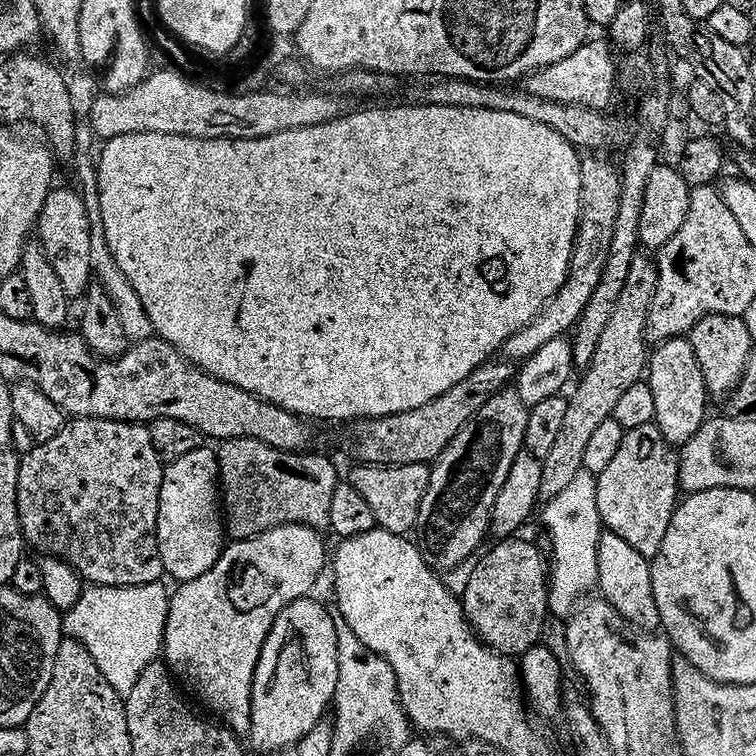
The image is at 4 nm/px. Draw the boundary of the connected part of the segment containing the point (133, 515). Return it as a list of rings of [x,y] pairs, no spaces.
[[[73,419],[65,423],[60,433],[48,444],[33,447],[32,451],[21,459],[20,473],[16,479],[16,515],[21,533],[31,547],[33,544],[38,551],[44,552],[40,554],[69,564],[80,575],[80,579],[89,585],[102,588],[133,588],[159,581],[162,576],[162,565],[156,546],[156,523],[165,467],[165,461],[161,460],[154,450],[154,444],[150,442],[150,434],[144,424],[125,424],[122,420]]]

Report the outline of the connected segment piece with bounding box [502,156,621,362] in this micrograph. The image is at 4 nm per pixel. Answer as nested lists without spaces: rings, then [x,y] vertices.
[[[590,156],[581,161],[583,206],[580,211],[579,230],[576,232],[575,250],[572,252],[572,267],[562,290],[552,299],[548,307],[535,317],[518,334],[507,340],[503,355],[512,362],[528,360],[548,342],[567,335],[580,320],[586,303],[593,297],[594,289],[602,276],[602,270],[609,260],[610,243],[614,234],[614,224],[621,206],[621,175],[602,158]]]

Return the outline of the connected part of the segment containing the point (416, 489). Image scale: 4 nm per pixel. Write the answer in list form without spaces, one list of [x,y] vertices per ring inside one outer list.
[[[363,462],[355,466],[357,468],[346,476],[347,483],[352,484],[354,490],[362,494],[362,498],[366,498],[370,510],[374,510],[377,525],[385,532],[407,537],[418,522],[418,514],[422,510],[422,498],[426,498],[426,490],[430,486],[431,467],[427,464],[377,466]]]

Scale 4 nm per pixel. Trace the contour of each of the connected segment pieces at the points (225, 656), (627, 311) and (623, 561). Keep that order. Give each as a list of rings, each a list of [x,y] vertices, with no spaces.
[[[287,524],[281,528],[275,528],[269,532],[263,532],[261,536],[256,536],[252,540],[237,540],[229,543],[224,549],[224,553],[218,558],[218,562],[206,574],[202,574],[202,578],[190,580],[179,585],[177,592],[173,591],[170,596],[168,606],[168,620],[164,624],[164,646],[162,649],[163,663],[168,665],[168,671],[185,689],[189,688],[210,711],[211,715],[223,727],[235,732],[237,736],[244,738],[251,733],[252,730],[252,687],[254,686],[254,678],[258,670],[258,662],[260,655],[264,649],[264,644],[268,640],[270,630],[274,626],[274,622],[282,614],[282,610],[293,604],[296,600],[303,600],[309,595],[308,592],[316,584],[316,579],[324,572],[324,540],[319,531],[315,528],[307,528],[305,524]]]
[[[638,254],[634,262],[630,262],[626,290],[622,290],[622,298],[618,298],[614,315],[598,342],[592,365],[581,375],[584,377],[581,378],[580,385],[579,380],[575,385],[576,393],[568,400],[566,419],[558,433],[557,442],[543,460],[541,505],[558,498],[558,494],[562,494],[562,490],[566,490],[566,486],[570,486],[570,482],[574,482],[574,478],[578,478],[578,474],[584,471],[584,459],[591,436],[598,431],[598,426],[602,426],[602,422],[612,419],[614,406],[618,406],[622,394],[626,394],[630,386],[641,383],[649,371],[648,312],[652,308],[656,283],[661,274],[657,261],[644,255],[648,254]]]
[[[603,531],[598,546],[599,582],[597,584],[601,597],[614,606],[622,618],[637,631],[655,633],[661,629],[660,615],[657,602],[653,596],[652,567],[644,555],[630,546],[624,538]]]

